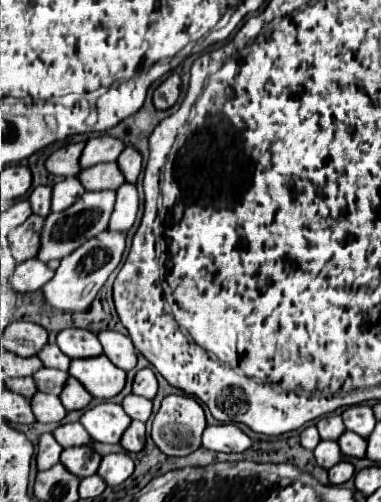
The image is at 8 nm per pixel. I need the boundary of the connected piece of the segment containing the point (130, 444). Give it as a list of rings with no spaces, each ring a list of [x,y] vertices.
[[[133,421],[121,439],[121,447],[129,453],[139,453],[145,447],[145,423]]]

